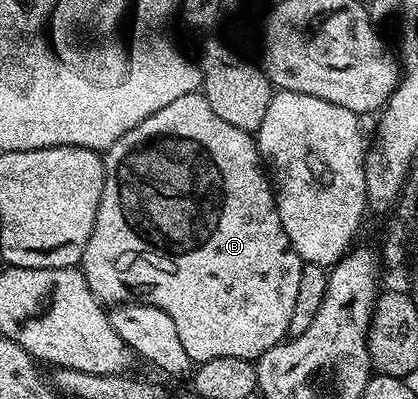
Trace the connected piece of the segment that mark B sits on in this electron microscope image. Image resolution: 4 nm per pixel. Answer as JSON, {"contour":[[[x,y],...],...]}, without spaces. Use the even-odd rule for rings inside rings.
{"contour":[[[194,93],[178,97],[176,101],[171,101],[171,105],[163,105],[159,113],[151,113],[151,117],[139,121],[135,129],[123,133],[123,137],[119,137],[119,141],[115,141],[115,145],[111,145],[108,151],[104,152],[103,158],[103,197],[99,201],[97,220],[91,229],[87,249],[79,264],[80,270],[85,272],[87,285],[94,297],[105,305],[134,303],[163,309],[163,313],[167,313],[167,317],[175,321],[179,341],[183,341],[183,349],[187,349],[187,357],[194,364],[206,363],[215,357],[239,357],[256,361],[260,355],[267,353],[267,349],[271,349],[288,336],[291,309],[295,309],[295,297],[299,293],[299,273],[303,260],[289,244],[283,221],[277,212],[277,201],[270,176],[263,166],[261,152],[257,150],[257,140],[250,132],[235,129],[235,125],[223,121],[223,117],[219,117],[219,113],[211,109],[205,94]]]}

